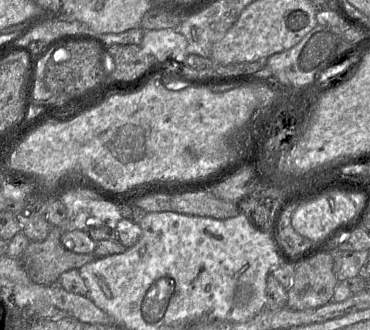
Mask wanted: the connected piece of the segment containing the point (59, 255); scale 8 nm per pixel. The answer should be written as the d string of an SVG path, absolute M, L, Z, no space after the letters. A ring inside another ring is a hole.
M52 227L44 241L30 242L20 256L20 265L31 282L56 285L64 272L80 269L96 259L94 254L79 254L67 250L61 242L62 234L63 229Z

